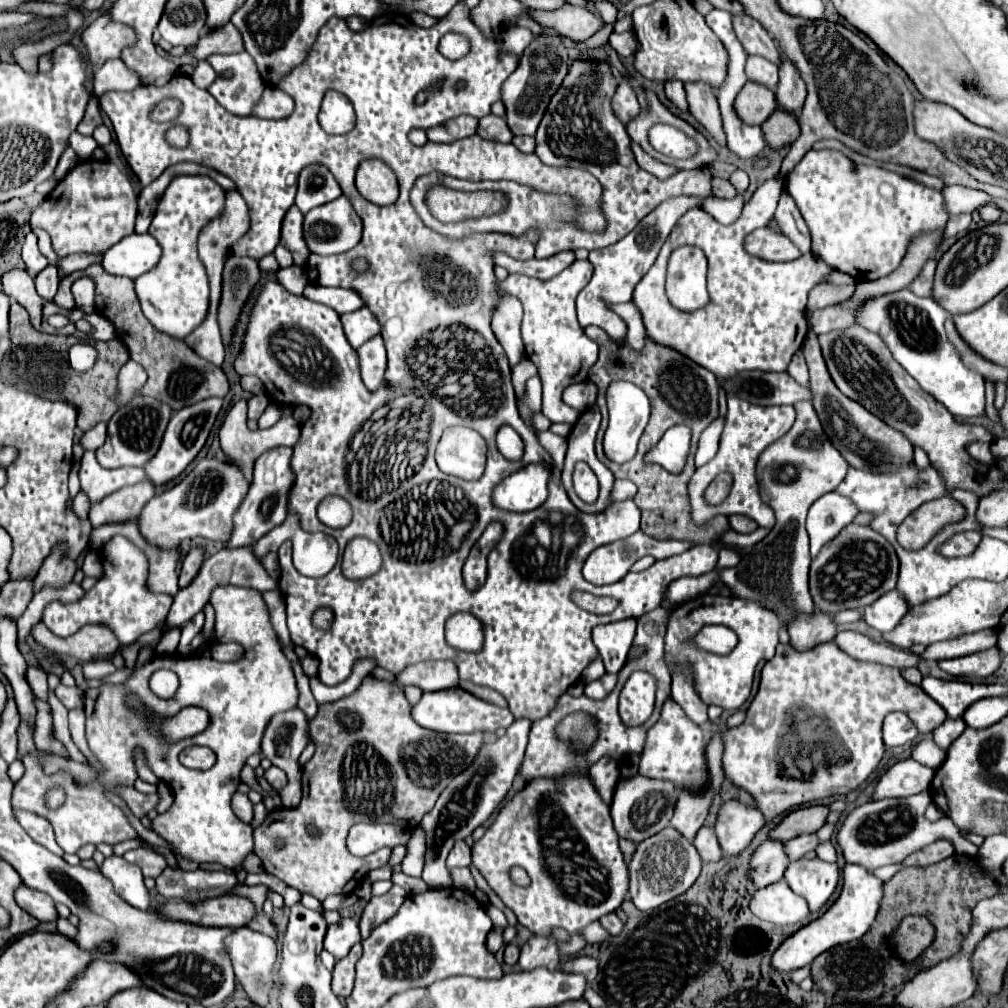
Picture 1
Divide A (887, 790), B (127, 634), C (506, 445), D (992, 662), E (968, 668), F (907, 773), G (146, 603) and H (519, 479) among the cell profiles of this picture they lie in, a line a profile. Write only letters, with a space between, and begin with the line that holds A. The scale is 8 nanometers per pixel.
A F
B G
C
D E
H

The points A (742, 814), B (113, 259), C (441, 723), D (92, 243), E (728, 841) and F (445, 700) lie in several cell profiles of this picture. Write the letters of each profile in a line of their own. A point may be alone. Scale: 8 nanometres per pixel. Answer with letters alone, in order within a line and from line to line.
A E
B
C F
D

